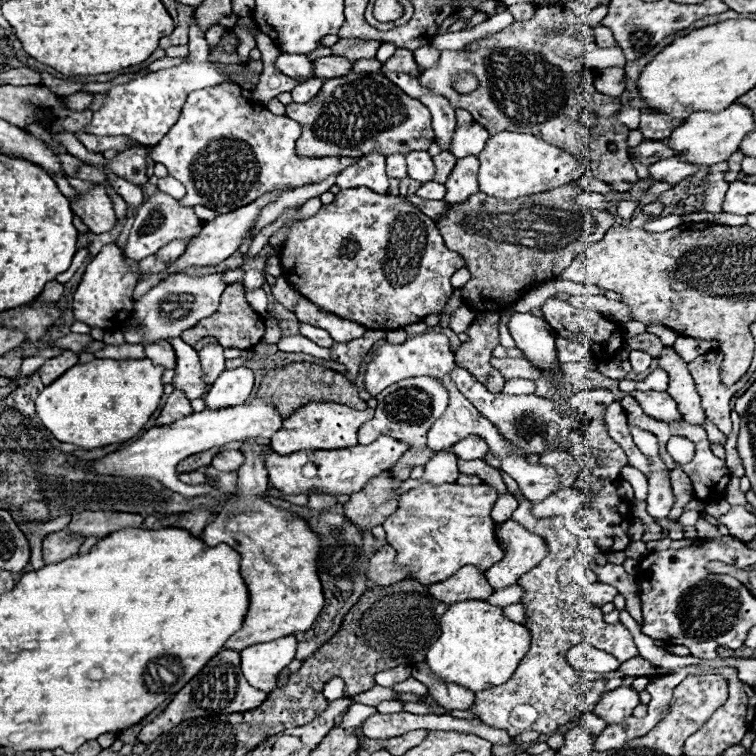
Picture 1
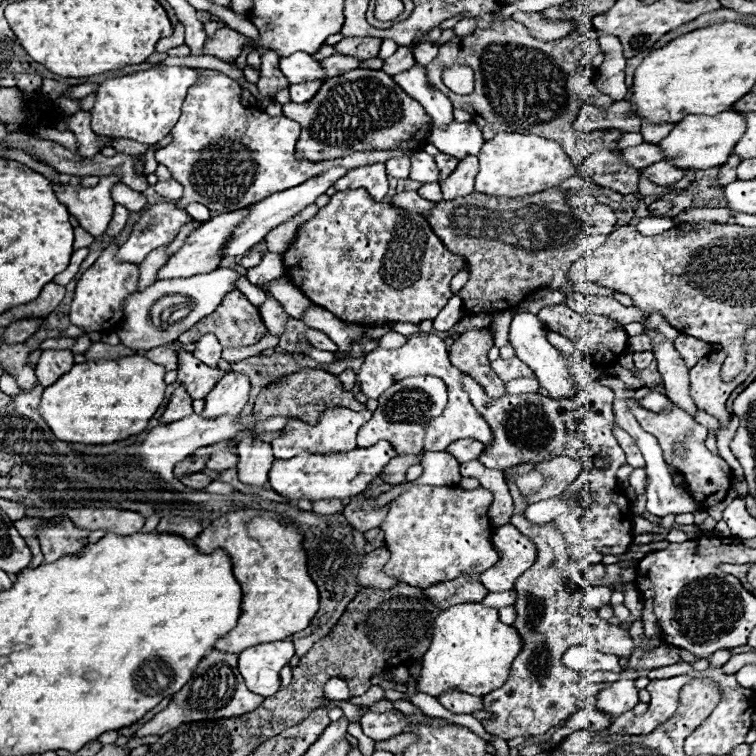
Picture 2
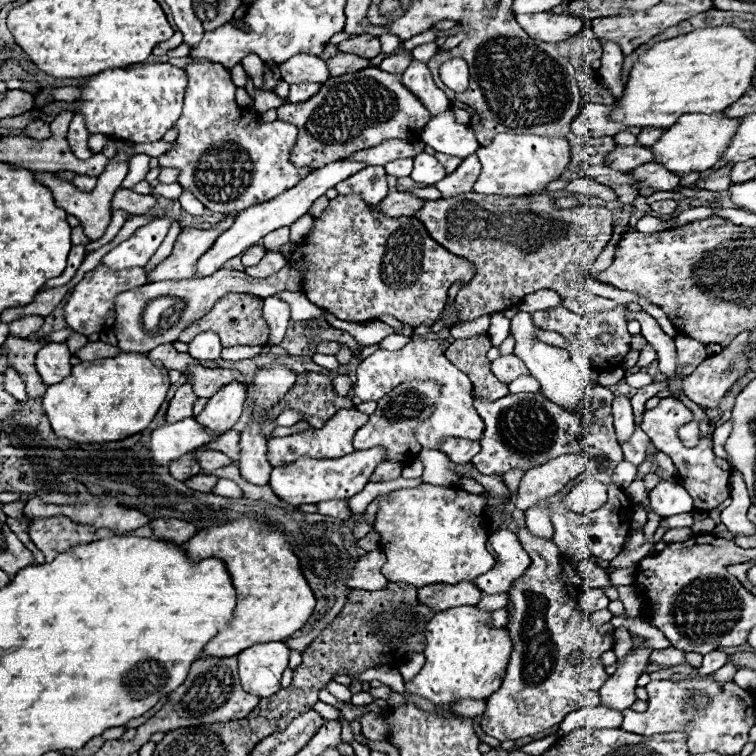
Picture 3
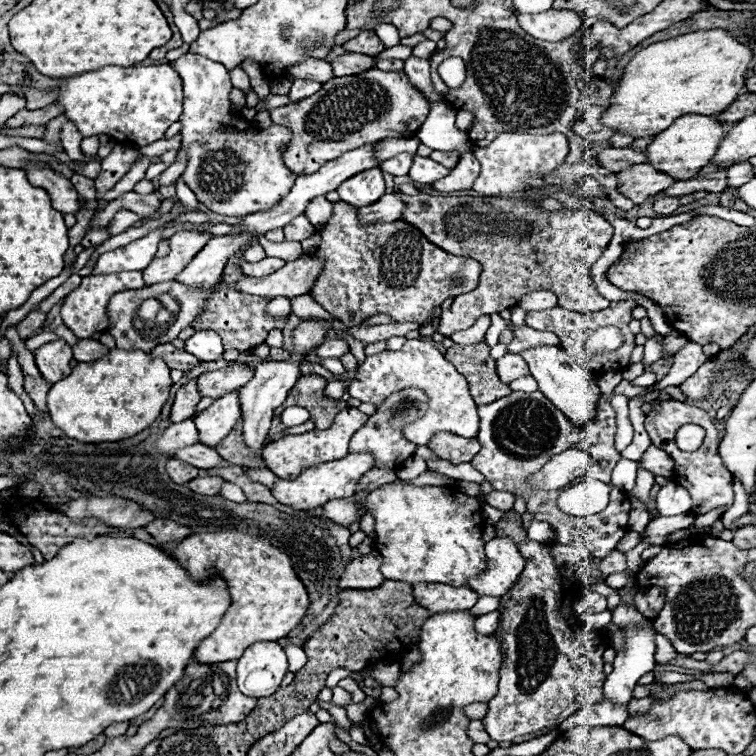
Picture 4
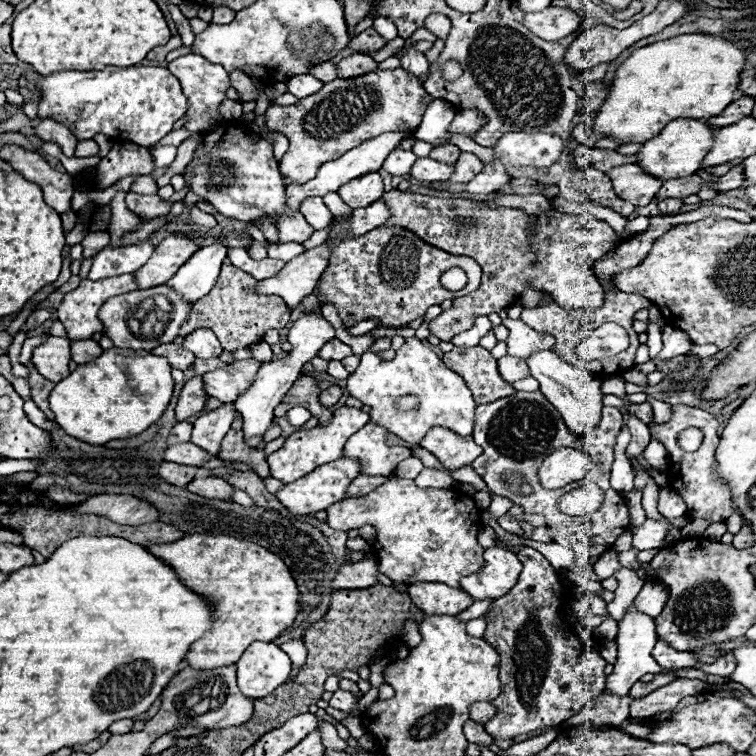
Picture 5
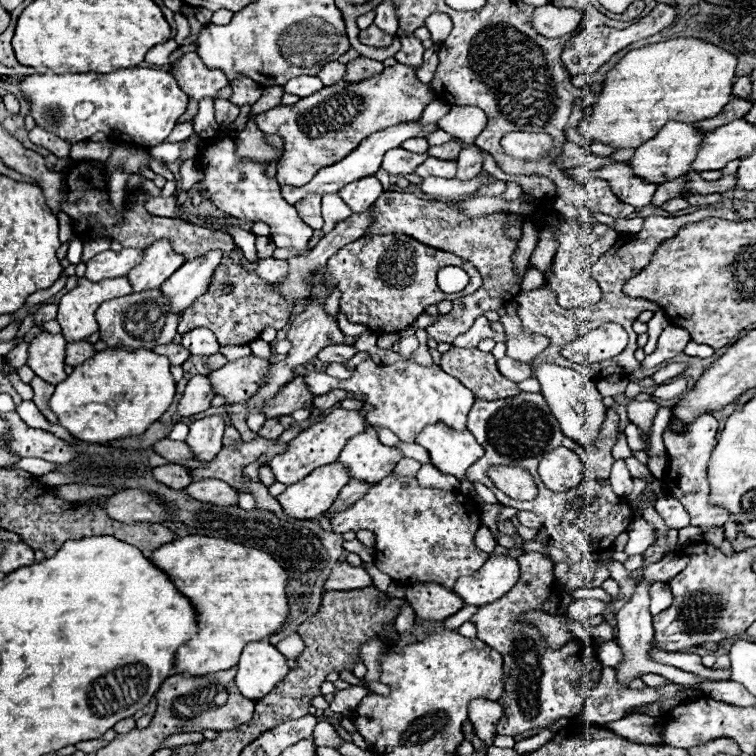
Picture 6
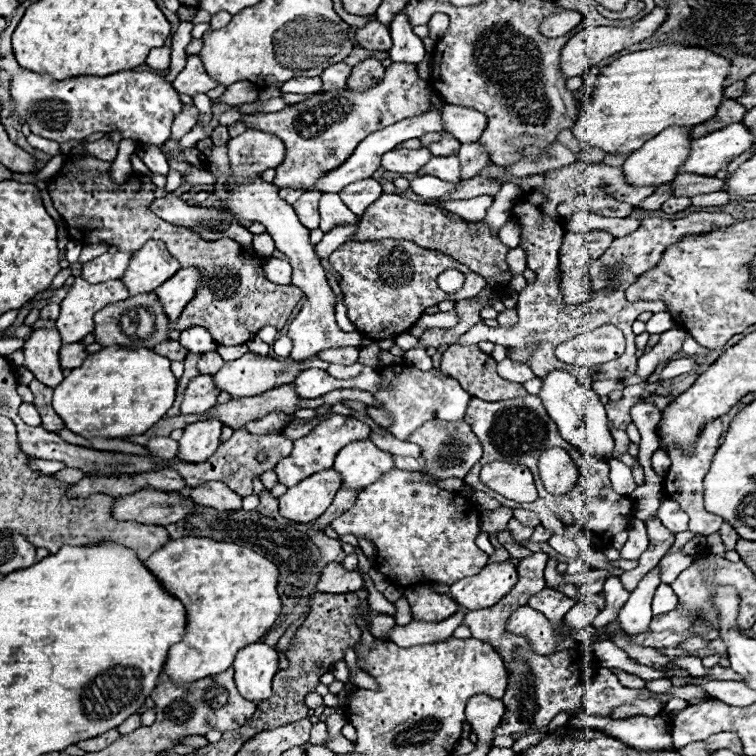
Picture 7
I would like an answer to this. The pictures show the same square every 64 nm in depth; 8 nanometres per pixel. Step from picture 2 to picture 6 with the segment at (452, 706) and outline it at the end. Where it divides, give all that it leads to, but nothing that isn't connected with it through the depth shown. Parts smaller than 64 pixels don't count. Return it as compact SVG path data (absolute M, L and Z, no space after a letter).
M472 700L468 706L468 718L474 724L476 734L486 746L492 746L497 735L494 724L500 720L502 708L498 702L492 700Z

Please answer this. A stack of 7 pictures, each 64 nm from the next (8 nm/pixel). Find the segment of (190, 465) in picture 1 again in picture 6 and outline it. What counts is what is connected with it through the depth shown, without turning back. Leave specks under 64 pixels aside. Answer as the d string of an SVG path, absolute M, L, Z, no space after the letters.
M164 464L164 466L158 466L152 470L154 478L174 490L182 490L186 488L192 480L190 480L190 468L186 466L180 466L180 464Z

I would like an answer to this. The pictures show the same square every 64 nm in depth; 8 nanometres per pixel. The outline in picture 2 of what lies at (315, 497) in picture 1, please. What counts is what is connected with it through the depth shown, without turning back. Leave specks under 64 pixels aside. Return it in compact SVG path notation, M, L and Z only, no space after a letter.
M330 498L330 500L314 500L312 502L312 510L316 514L336 514L336 512L342 512L342 502L336 500L336 498Z

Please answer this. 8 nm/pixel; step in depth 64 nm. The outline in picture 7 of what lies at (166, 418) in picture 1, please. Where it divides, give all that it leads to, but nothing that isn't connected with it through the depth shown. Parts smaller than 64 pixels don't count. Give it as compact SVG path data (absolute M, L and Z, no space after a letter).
M200 374L200 376L190 380L190 384L186 388L186 394L184 394L184 400L180 404L180 412L182 414L208 412L216 404L218 394L220 394L220 390L212 382L212 376Z

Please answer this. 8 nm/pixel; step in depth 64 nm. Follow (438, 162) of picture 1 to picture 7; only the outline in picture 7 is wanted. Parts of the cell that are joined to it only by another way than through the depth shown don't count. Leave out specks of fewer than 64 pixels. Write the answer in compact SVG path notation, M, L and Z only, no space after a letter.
M444 134L444 138L442 138L440 142L430 144L428 148L430 148L430 152L432 152L434 156L454 156L454 154L458 154L458 150L460 150L460 142L458 142L454 136Z

